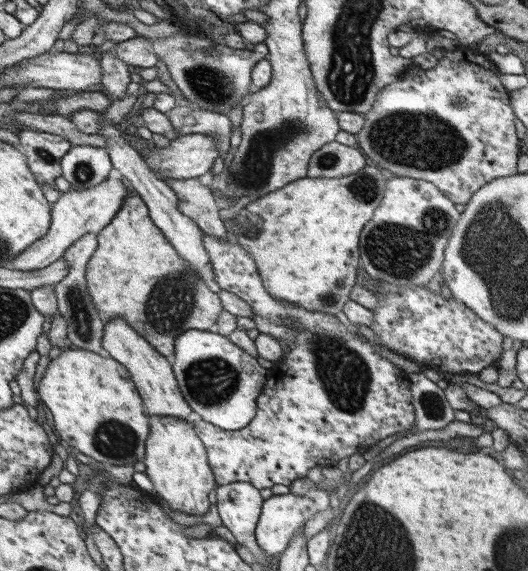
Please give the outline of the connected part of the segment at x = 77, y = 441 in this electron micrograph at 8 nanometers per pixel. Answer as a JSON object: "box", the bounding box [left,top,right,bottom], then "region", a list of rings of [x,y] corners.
{"box":[38,346,153,467],"region":[[[74,346],[64,350],[57,359],[50,362],[38,392],[46,409],[56,420],[56,433],[82,453],[108,467],[134,466],[136,462],[146,462],[147,446],[153,432],[152,418],[147,413],[145,398],[133,379],[131,370],[114,356],[106,358],[98,352]]]}

